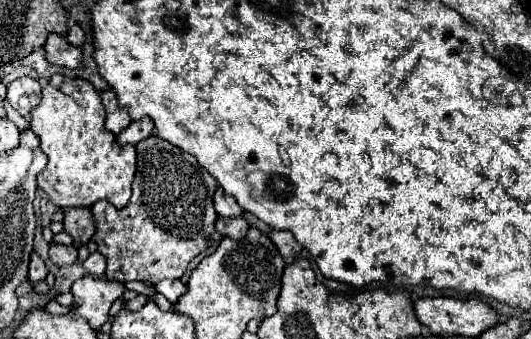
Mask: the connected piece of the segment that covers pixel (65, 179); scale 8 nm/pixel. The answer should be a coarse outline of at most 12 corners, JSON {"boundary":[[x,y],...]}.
{"boundary":[[53,75],[31,129],[59,209],[129,203],[133,145],[89,81]]}

